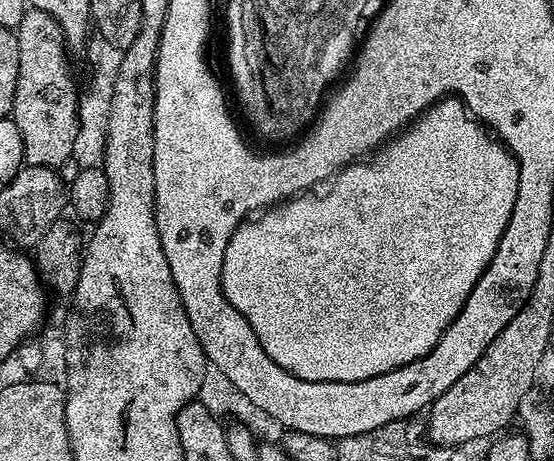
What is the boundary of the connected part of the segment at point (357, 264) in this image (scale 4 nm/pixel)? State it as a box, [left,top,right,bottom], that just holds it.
[221,97,521,383]

